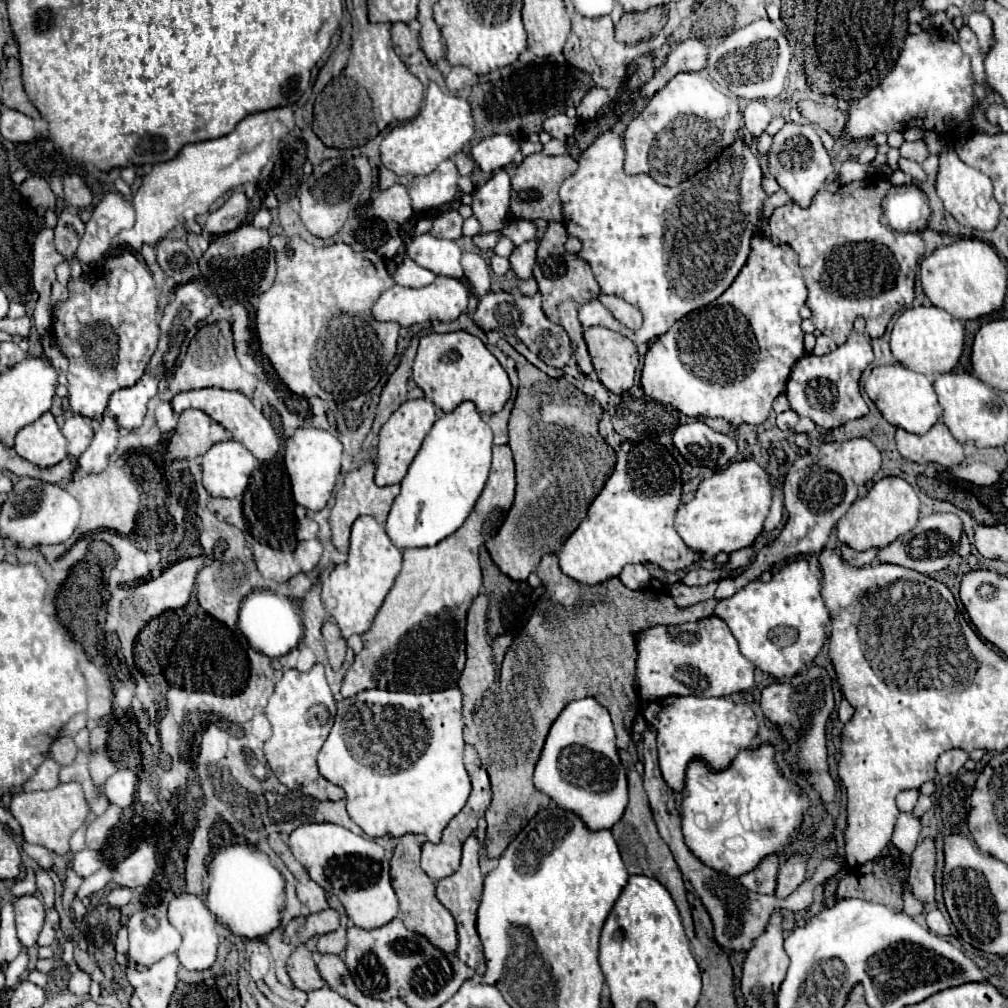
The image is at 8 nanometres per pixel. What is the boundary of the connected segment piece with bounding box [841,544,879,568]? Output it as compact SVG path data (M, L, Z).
M841 544L841 556L843 556L843 560L845 560L847 564L851 564L851 566L857 566L857 568L869 566L869 564L875 560L877 552L879 552L877 548L871 548L871 550L865 550L865 552L855 552L855 550L851 550L849 546Z

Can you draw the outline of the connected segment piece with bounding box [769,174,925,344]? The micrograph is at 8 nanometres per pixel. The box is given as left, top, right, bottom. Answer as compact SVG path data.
M871 174L865 180L841 184L837 192L817 192L809 208L799 208L793 200L777 208L769 218L769 234L775 244L789 244L799 258L803 280L807 284L809 296L807 306L811 310L811 322L821 334L833 338L837 344L843 344L853 330L857 316L867 320L867 334L879 338L885 334L885 328L895 312L911 306L913 286L917 274L917 262L925 254L925 244L919 234L901 234L885 224L881 224L881 200L893 188L893 184L881 174Z

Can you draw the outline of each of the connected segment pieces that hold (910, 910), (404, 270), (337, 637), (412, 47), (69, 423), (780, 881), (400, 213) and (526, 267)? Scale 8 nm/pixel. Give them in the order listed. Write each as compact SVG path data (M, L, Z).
M905 886L903 900L905 900L905 912L907 912L909 916L919 916L919 914L923 912L923 904L921 904L917 898L913 898L913 894L911 894L909 886Z
M405 256L405 262L397 268L395 272L395 282L401 286L409 286L409 288L421 288L431 284L437 278L437 274L433 274L427 268L417 266L409 256Z
M331 620L323 622L323 640L325 640L325 650L327 650L327 656L329 656L329 664L333 670L339 670L343 660L345 660L345 650L347 650L347 644L345 644L345 638L341 636L339 632L339 626Z
M395 22L391 26L391 36L393 36L395 52L399 56L411 56L413 52L419 50L419 34L415 30L411 30L407 24Z
M73 414L73 416L67 416L63 428L61 428L63 436L67 438L69 442L69 456L71 458L79 458L83 454L83 450L89 446L89 442L93 440L93 430L91 426L85 422L83 416L79 414Z
M789 856L789 860L779 870L779 876L777 876L777 888L775 888L777 898L787 898L803 882L805 866L807 866L807 860L803 856Z
M393 184L391 188L379 192L379 196L373 200L375 216L381 220L393 220L397 224L407 222L413 216L409 194L401 184Z
M529 240L529 242L523 242L521 246L517 246L511 254L511 268L515 270L515 274L523 280L531 278L533 274L533 266L535 266L535 252L537 252L537 242L535 240Z

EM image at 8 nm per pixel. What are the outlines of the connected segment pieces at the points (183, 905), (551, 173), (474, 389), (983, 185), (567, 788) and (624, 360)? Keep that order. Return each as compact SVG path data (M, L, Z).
M179 894L169 902L169 920L171 924L181 932L183 942L177 950L177 958L179 962L187 968L187 970L207 970L211 968L211 964L215 962L217 956L217 918L215 914L205 906L205 902L199 896L193 894Z
M543 152L527 156L515 176L511 178L511 208L509 214L513 220L529 220L529 218L543 218L547 222L561 222L561 200L559 200L559 186L565 178L569 178L577 170L577 162L569 154L563 156L547 156Z
M469 332L423 336L413 364L413 378L425 396L443 412L453 412L461 402L471 400L481 414L495 414L505 406L511 394L509 376L499 360Z
M945 148L939 154L939 174L937 174L937 196L943 200L945 210L961 224L967 228L977 228L977 230L995 230L1001 218L1001 206L997 204L993 196L993 186L991 180L967 166L965 162L959 160L957 152L953 148Z
M581 698L569 702L559 718L553 722L549 736L545 740L545 748L541 752L541 758L535 768L533 784L539 792L547 794L559 808L567 808L569 812L575 812L591 832L599 832L603 828L611 830L623 816L627 808L627 778L625 768L621 766L617 746L615 746L615 732L613 722L609 718L609 712L595 700L595 698Z
M603 326L585 330L585 342L593 358L599 382L615 394L623 394L635 382L639 364L637 346L619 332Z

